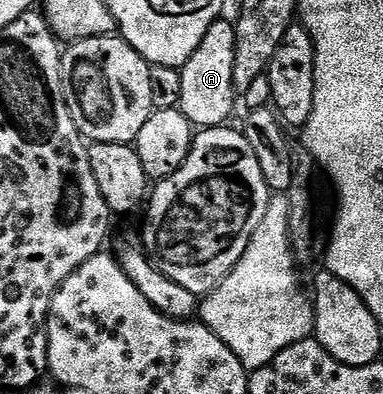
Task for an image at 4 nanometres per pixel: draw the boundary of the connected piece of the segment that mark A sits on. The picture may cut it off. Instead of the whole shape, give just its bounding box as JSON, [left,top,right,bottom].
[179,20,238,129]

